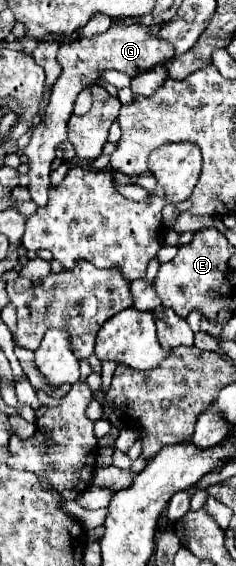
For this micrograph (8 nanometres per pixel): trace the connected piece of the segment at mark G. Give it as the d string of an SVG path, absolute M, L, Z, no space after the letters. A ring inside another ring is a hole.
M112 24L104 34L60 46L58 62L62 66L62 74L56 80L56 84L52 86L52 96L50 96L50 104L46 108L46 116L42 118L38 128L32 130L32 138L30 138L28 146L24 148L24 154L28 156L28 166L30 166L28 192L38 206L44 206L48 200L50 164L54 160L54 150L60 142L66 140L68 118L72 116L76 96L86 88L86 84L96 80L98 74L106 68L114 68L114 70L124 72L134 78L158 64L166 64L168 60L170 60L170 46L166 46L164 42L158 42L156 36L150 36L144 30L144 26L138 26L138 24L132 24L132 26Z

